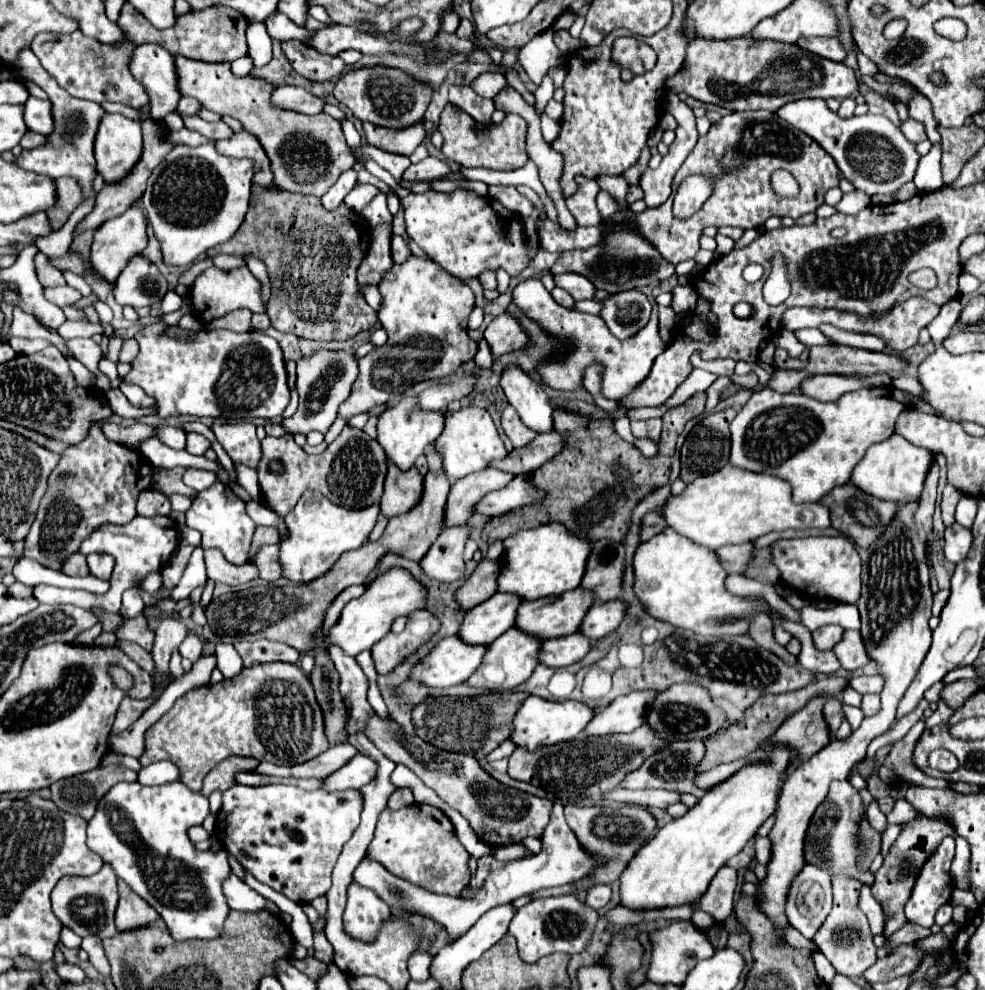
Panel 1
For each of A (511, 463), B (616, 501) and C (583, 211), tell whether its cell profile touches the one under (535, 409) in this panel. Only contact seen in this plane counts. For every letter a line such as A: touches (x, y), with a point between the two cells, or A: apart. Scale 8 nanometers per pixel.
A: touches (545, 432)
B: touches (553, 418)
C: apart

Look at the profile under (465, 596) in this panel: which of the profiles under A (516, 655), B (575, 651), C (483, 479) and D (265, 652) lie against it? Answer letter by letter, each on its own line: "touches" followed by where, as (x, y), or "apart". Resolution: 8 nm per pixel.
A: apart
B: apart
C: apart
D: apart

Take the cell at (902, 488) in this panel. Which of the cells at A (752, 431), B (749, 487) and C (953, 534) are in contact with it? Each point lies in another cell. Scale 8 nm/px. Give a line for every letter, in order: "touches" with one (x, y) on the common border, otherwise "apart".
A: touches (865, 454)
B: apart
C: apart

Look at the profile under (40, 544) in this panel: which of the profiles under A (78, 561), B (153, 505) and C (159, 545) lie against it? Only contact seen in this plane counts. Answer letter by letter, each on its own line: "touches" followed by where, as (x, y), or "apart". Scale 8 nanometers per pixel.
A: touches (67, 559)
B: touches (137, 498)
C: touches (101, 525)

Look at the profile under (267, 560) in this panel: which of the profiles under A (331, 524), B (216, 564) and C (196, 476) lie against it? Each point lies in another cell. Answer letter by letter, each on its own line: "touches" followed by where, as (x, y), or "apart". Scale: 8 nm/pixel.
A: touches (280, 564)
B: touches (255, 567)
C: apart

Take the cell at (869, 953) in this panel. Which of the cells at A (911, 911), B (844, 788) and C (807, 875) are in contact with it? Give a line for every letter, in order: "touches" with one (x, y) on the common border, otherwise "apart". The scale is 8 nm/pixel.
A: apart
B: touches (849, 875)
C: touches (831, 906)

